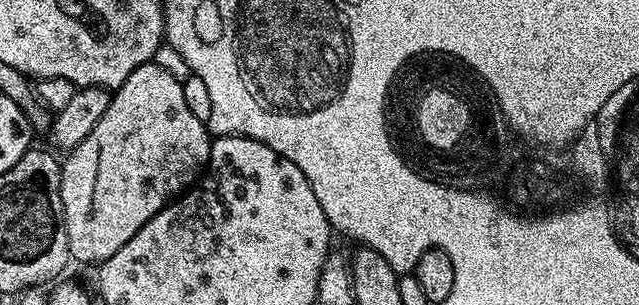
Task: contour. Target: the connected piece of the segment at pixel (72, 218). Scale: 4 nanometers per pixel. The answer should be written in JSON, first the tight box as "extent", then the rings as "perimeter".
{"extent":[61,61,211,265],"perimeter":[[[151,61],[139,65],[139,69],[135,69],[135,73],[131,73],[131,77],[127,77],[127,81],[123,81],[123,85],[112,92],[112,99],[107,105],[106,112],[103,117],[99,118],[99,121],[96,121],[91,133],[88,133],[76,148],[64,156],[66,159],[63,159],[61,163],[61,200],[65,214],[69,253],[76,262],[77,259],[81,263],[94,263],[94,265],[107,262],[112,255],[119,253],[119,249],[123,249],[123,245],[127,245],[127,241],[131,241],[131,237],[135,237],[135,233],[139,233],[139,229],[143,229],[143,225],[147,225],[147,221],[151,221],[151,217],[155,217],[155,213],[169,206],[170,202],[178,198],[186,188],[198,182],[199,172],[209,162],[211,135],[206,124],[201,123],[199,117],[194,117],[191,109],[187,109],[187,101],[183,98],[181,84],[182,80],[171,77],[171,73],[159,69],[159,65]]]}

